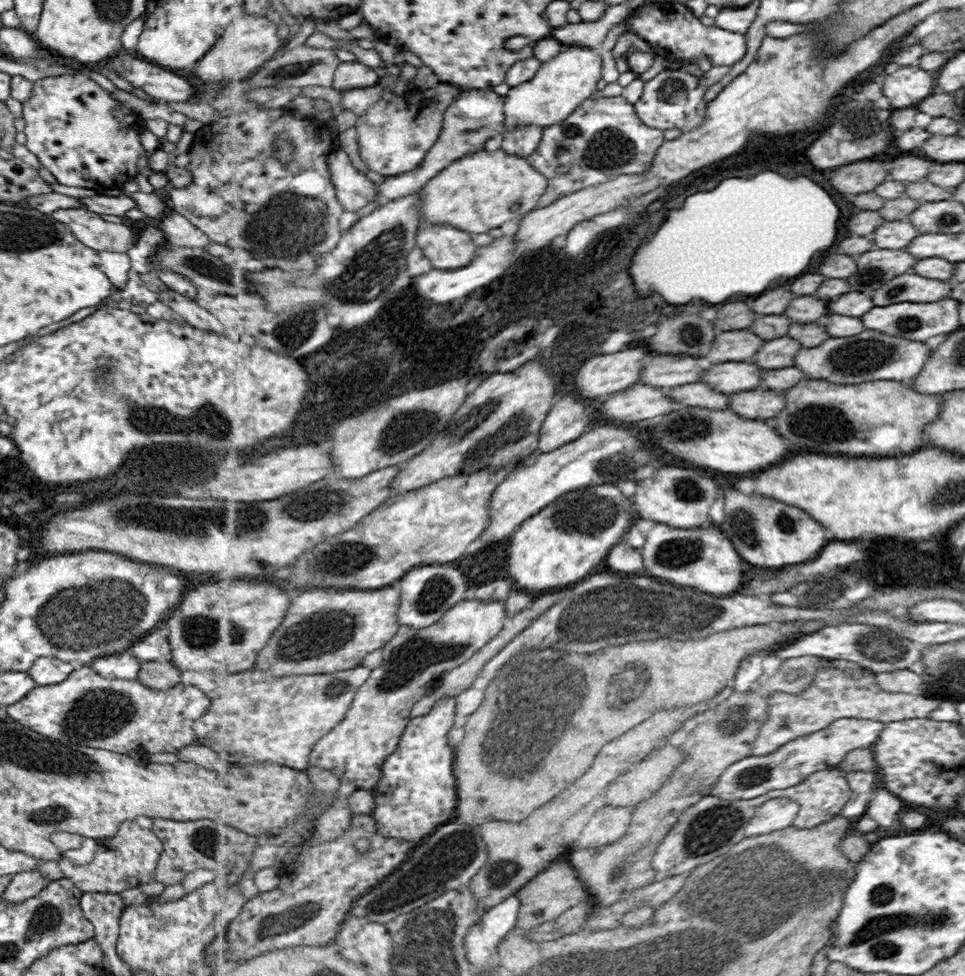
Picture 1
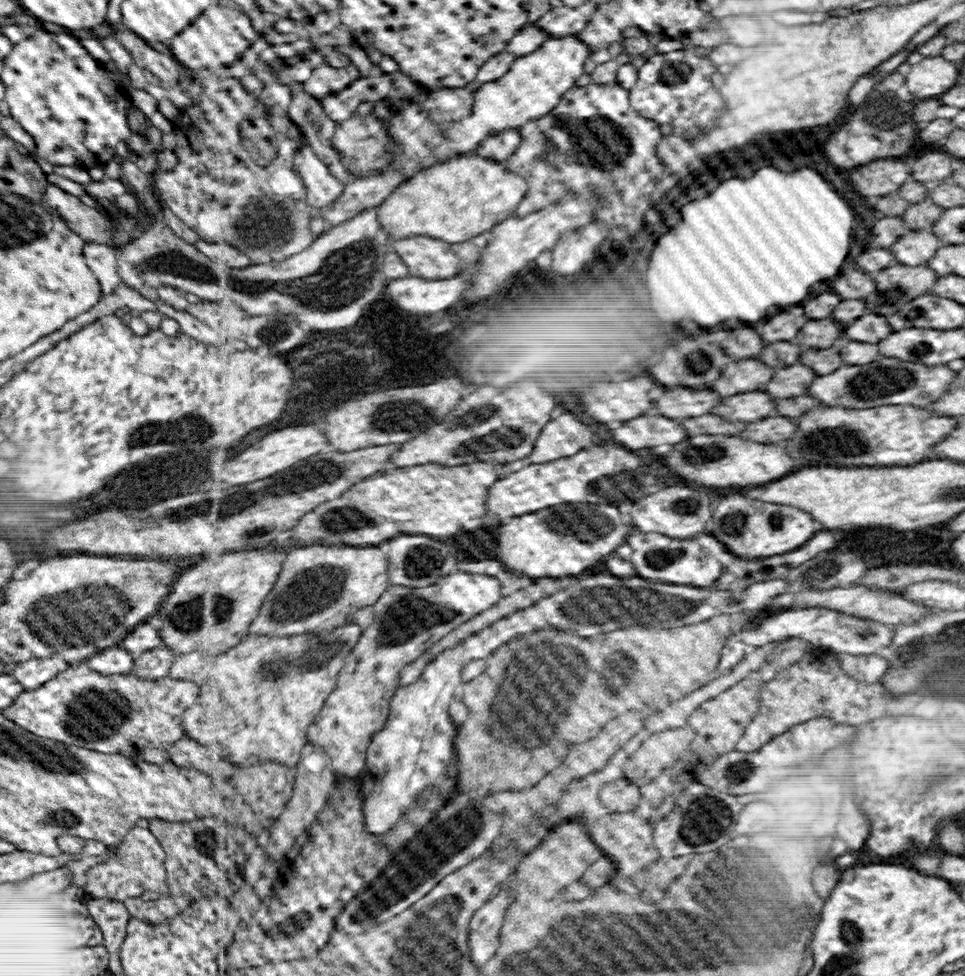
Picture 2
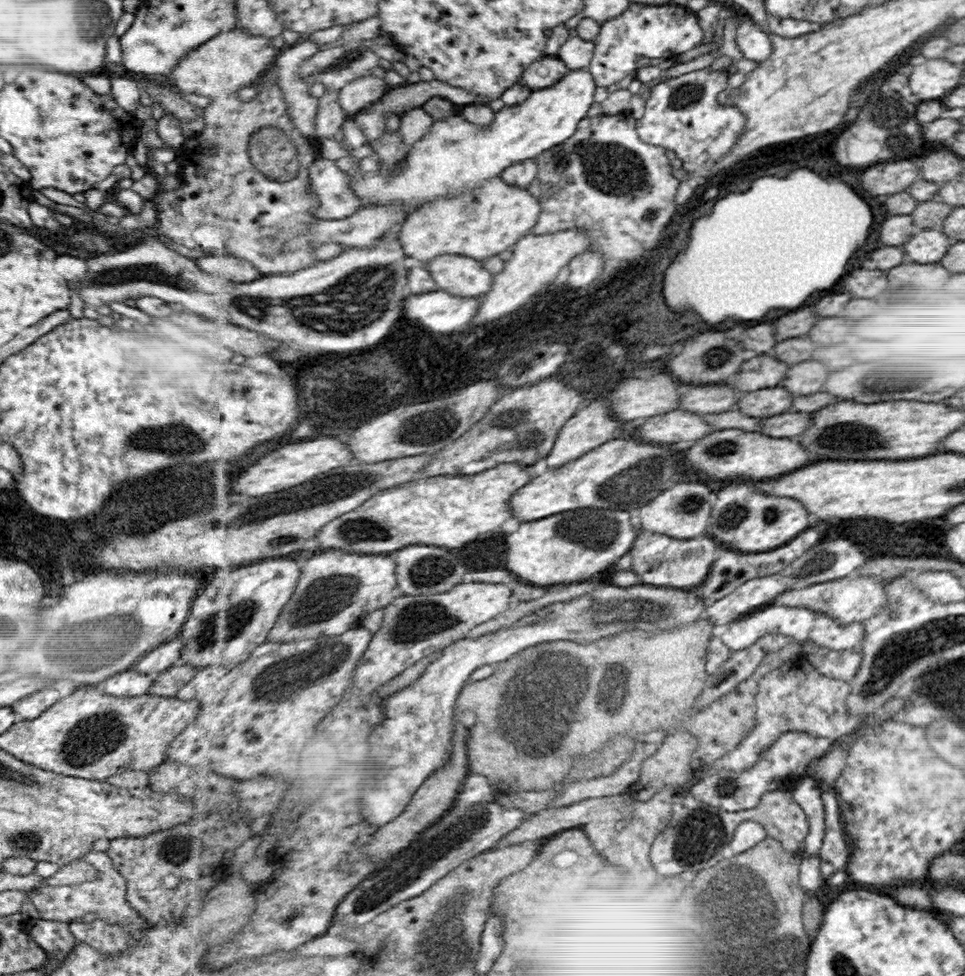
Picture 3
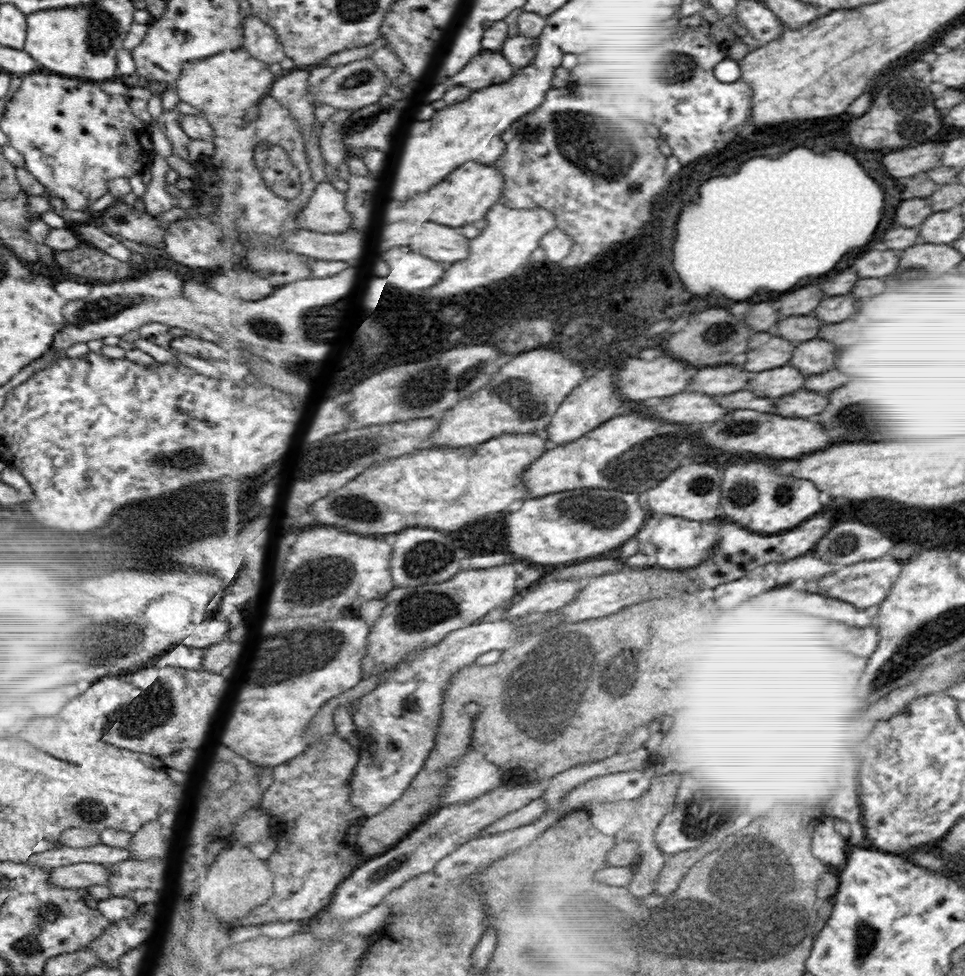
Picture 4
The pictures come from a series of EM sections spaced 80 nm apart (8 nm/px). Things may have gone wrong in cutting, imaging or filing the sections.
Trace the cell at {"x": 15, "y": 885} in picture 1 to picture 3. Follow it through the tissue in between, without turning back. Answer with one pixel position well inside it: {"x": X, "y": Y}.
{"x": 2, "y": 904}

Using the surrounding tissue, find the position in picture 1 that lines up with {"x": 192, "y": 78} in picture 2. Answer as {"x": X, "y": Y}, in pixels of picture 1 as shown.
{"x": 213, "y": 97}

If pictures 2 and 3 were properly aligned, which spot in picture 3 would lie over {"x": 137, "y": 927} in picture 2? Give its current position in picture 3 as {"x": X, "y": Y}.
{"x": 86, "y": 947}

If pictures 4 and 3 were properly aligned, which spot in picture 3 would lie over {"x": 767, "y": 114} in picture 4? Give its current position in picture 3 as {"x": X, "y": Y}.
{"x": 768, "y": 134}

